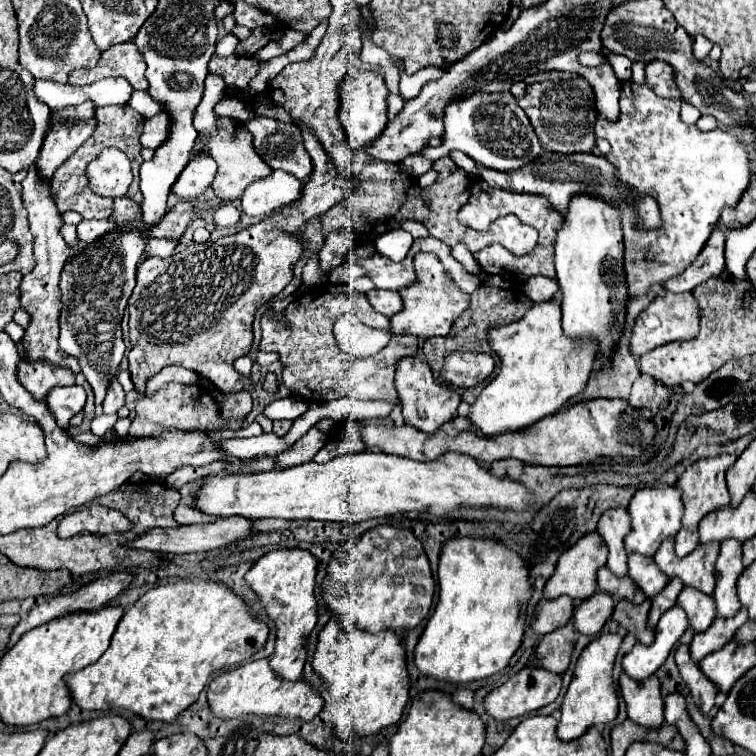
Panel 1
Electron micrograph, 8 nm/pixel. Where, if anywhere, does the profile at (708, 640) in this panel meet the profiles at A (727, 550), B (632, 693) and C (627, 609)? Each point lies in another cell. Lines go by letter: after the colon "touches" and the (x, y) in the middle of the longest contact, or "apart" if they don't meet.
A: touches (731, 616)
B: apart
C: apart

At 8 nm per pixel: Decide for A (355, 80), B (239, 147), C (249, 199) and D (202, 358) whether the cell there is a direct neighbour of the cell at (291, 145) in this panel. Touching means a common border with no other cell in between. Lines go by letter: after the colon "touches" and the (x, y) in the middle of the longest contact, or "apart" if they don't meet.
A: apart
B: touches (255, 148)
C: touches (289, 173)
D: touches (302, 139)

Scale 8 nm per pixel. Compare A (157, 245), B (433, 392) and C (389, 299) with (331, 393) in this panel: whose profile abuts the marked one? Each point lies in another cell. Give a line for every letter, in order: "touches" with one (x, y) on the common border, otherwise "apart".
A: apart
B: touches (394, 377)
C: touches (381, 313)

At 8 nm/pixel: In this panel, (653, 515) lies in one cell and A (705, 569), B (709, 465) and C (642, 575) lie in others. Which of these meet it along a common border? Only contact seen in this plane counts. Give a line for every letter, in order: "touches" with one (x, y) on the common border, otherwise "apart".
A: touches (661, 543)
B: touches (682, 508)
C: touches (641, 553)

